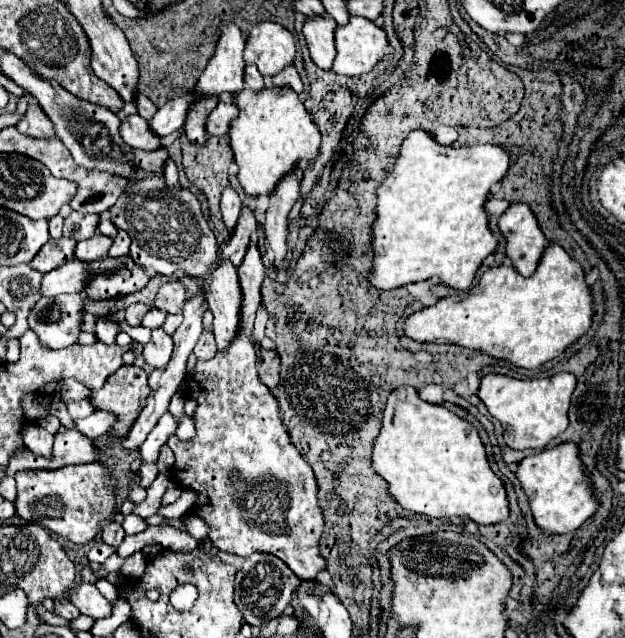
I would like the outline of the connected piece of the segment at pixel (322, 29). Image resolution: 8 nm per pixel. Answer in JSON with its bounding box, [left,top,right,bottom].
[304,17,336,69]

